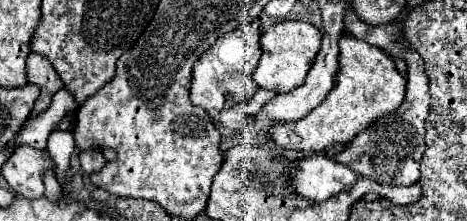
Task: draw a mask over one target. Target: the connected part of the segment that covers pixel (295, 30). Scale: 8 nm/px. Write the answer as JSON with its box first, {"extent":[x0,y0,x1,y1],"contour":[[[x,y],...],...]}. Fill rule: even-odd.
{"extent":[254,21,322,93],"contour":[[[282,21],[266,29],[260,37],[262,57],[254,71],[254,81],[258,83],[258,87],[270,89],[274,93],[288,93],[300,87],[316,59],[316,53],[320,49],[320,39],[322,31],[304,21]]]}

